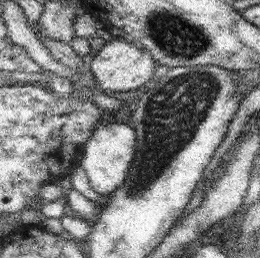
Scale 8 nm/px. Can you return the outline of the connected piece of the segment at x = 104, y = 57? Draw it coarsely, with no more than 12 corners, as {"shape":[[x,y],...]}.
{"shape":[[113,38],[94,58],[104,91],[148,84],[160,66],[151,50]]}

